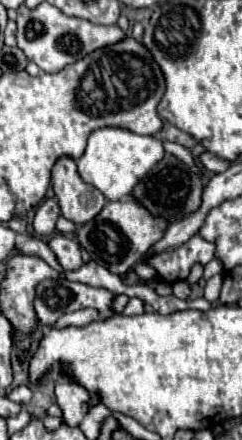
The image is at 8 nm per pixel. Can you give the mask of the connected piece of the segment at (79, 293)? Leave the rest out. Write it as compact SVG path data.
M64 276L58 280L44 280L36 288L34 308L42 324L54 324L64 312L80 310L80 308L96 308L100 312L100 320L114 316L112 312L112 292L104 288L92 288L86 284L70 282Z

